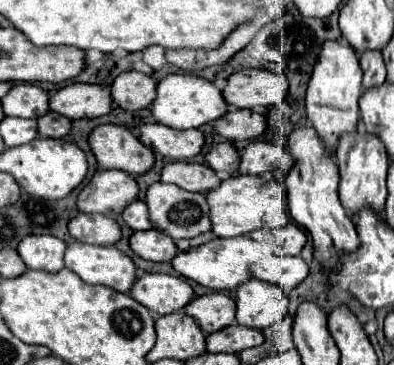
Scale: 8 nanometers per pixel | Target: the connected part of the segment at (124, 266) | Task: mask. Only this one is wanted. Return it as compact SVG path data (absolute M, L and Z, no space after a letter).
M69 243L65 251L65 267L77 273L85 283L105 285L127 293L135 281L133 261L115 247Z

